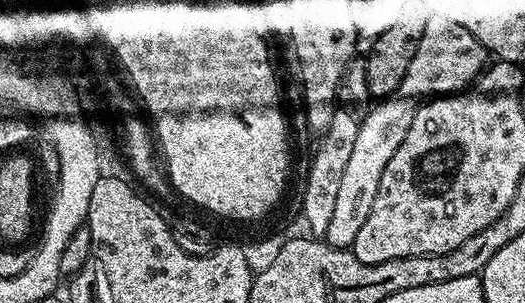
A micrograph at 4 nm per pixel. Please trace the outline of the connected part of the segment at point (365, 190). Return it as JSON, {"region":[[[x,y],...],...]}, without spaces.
{"region":[[[395,94],[382,98],[367,116],[361,117],[356,142],[352,145],[352,155],[348,158],[348,166],[340,177],[340,191],[336,194],[336,211],[332,213],[332,222],[328,222],[325,243],[333,248],[349,249],[354,243],[356,234],[360,234],[360,226],[368,219],[372,210],[372,202],[376,202],[376,190],[380,190],[380,177],[384,175],[384,166],[388,166],[388,158],[396,154],[400,142],[404,142],[404,134],[408,134],[408,126],[412,126],[412,118],[416,111],[413,104],[403,94]]]}

